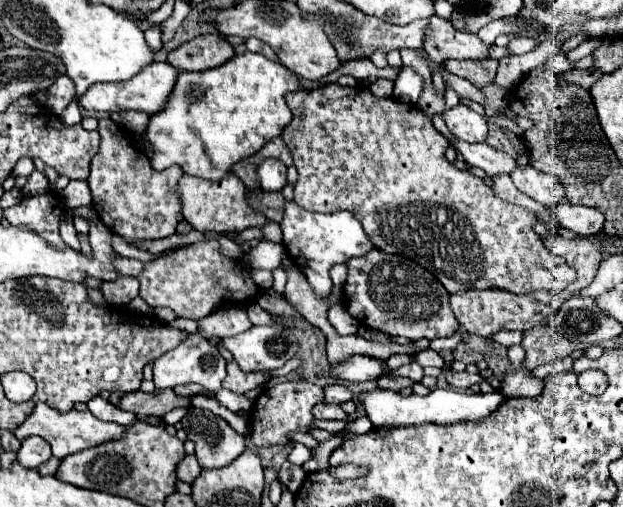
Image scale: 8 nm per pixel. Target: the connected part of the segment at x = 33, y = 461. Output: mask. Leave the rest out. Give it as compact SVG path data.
M30 436L22 442L22 448L18 452L18 462L24 468L38 468L42 462L50 460L52 452L50 452L50 444L38 436Z

